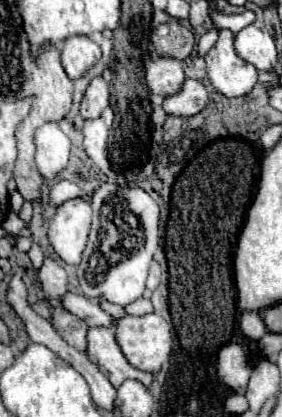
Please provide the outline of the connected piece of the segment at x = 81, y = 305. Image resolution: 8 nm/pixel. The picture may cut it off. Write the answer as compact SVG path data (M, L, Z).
M65 292L61 296L61 306L67 308L67 312L85 320L87 326L113 326L113 318L107 312L103 312L99 304L85 298L83 294Z

